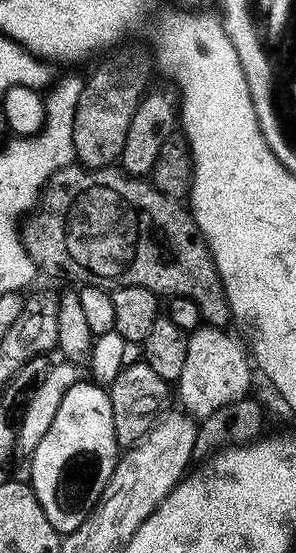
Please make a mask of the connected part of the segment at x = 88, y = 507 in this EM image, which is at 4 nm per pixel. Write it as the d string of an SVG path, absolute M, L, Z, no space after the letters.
M93 380L74 382L60 400L52 428L44 432L44 440L29 455L28 481L36 500L40 500L40 508L44 508L44 516L48 516L48 524L59 536L76 532L98 507L119 457L109 389Z

